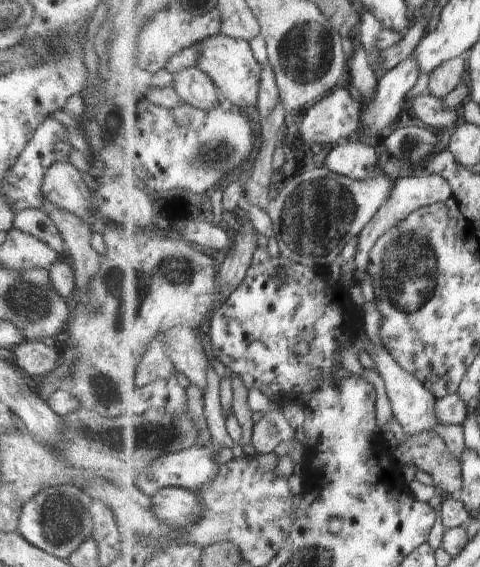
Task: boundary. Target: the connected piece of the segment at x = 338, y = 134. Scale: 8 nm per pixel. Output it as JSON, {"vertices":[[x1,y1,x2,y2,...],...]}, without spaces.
{"vertices":[[340,85,306,112,302,120,304,138,314,144,338,146,359,135,365,107,352,94]]}

